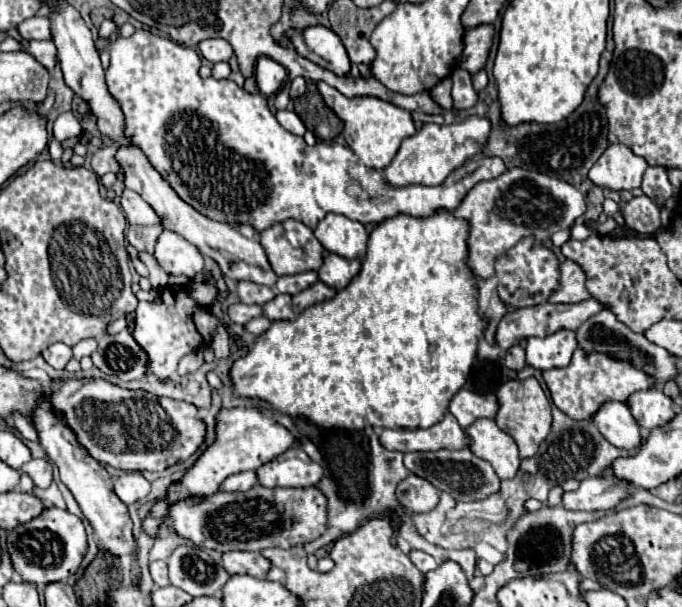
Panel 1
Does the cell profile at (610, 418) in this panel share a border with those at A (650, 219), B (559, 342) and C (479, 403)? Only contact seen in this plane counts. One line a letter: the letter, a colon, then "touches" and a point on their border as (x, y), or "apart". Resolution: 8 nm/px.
A: apart
B: apart
C: apart

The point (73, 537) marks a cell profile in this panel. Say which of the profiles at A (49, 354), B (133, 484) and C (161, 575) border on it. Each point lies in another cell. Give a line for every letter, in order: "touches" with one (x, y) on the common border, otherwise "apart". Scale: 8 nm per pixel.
A: apart
B: apart
C: apart

